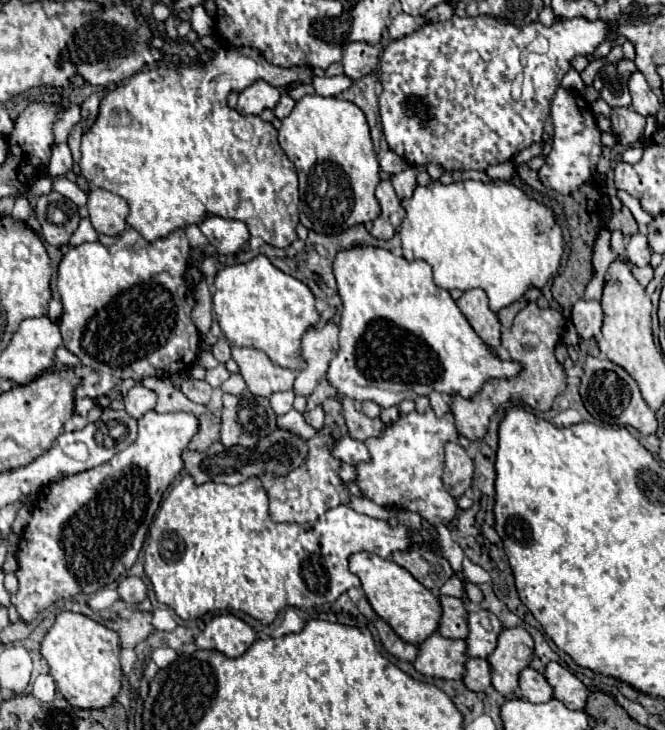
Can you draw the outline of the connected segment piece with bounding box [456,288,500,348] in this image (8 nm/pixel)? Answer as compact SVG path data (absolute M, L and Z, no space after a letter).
M468 290L456 300L456 304L484 344L494 348L500 346L500 322L498 316L488 308L488 298L484 290Z

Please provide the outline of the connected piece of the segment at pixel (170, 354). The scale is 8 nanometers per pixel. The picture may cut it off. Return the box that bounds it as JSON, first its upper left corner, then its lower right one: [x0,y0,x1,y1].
[56,228,200,398]

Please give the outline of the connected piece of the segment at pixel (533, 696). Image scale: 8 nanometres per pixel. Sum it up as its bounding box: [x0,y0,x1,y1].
[520,668,554,702]

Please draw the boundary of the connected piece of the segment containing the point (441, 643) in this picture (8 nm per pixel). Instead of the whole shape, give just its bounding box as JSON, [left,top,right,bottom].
[414,632,466,680]

